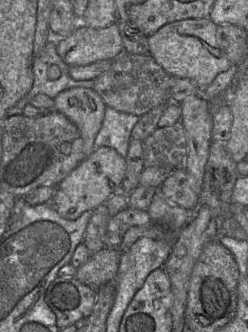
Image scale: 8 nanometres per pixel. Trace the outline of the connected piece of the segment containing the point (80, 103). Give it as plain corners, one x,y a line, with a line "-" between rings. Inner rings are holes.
73,87
54,98
53,108
66,116
78,128
83,139
85,158
95,150
95,138
101,128
106,104
91,88

